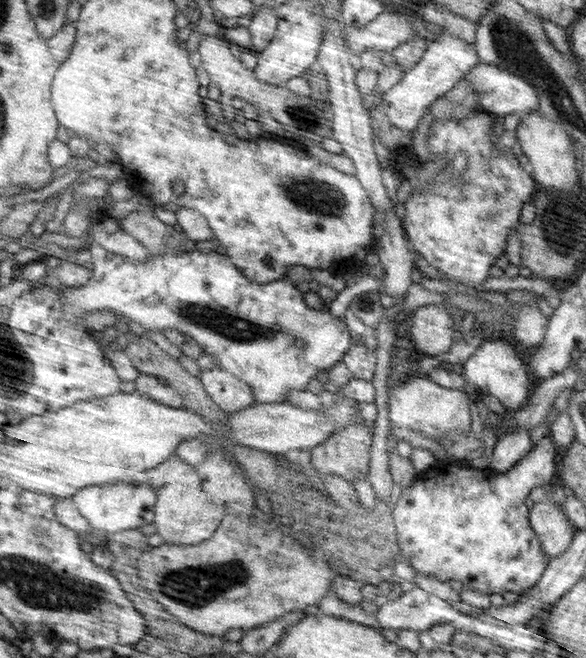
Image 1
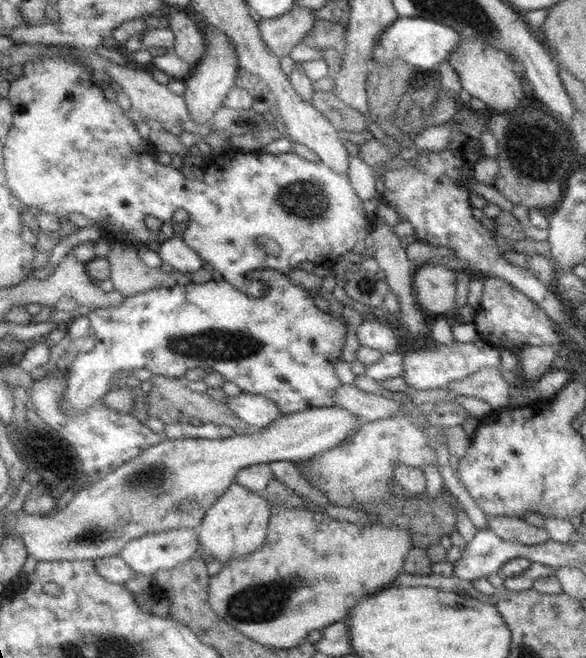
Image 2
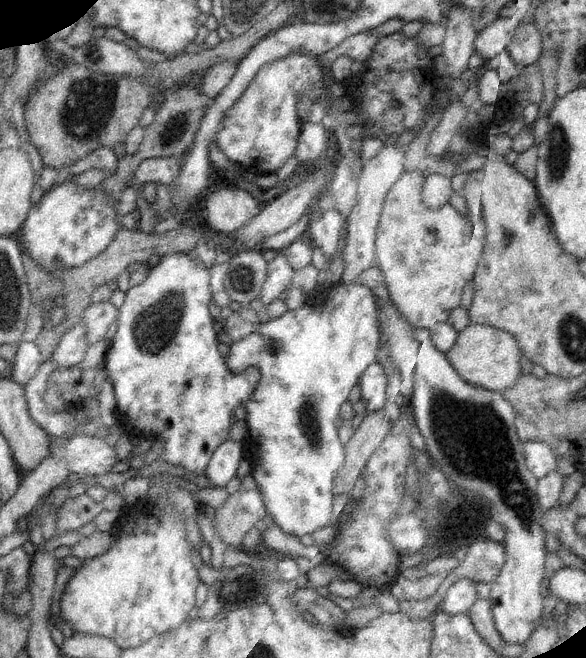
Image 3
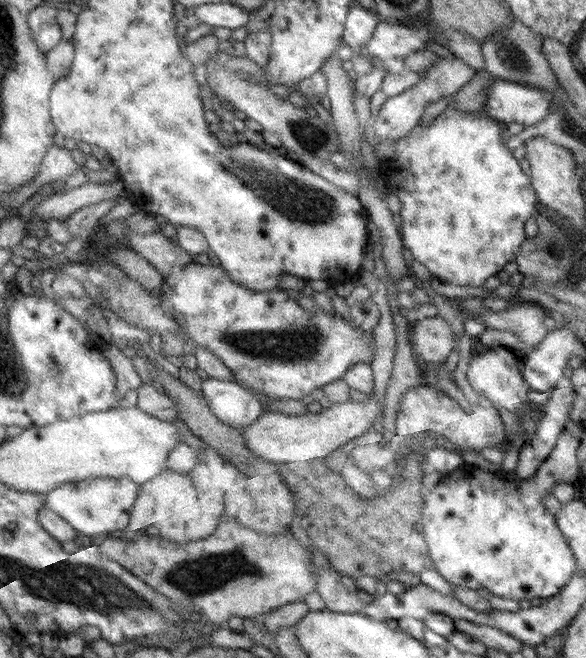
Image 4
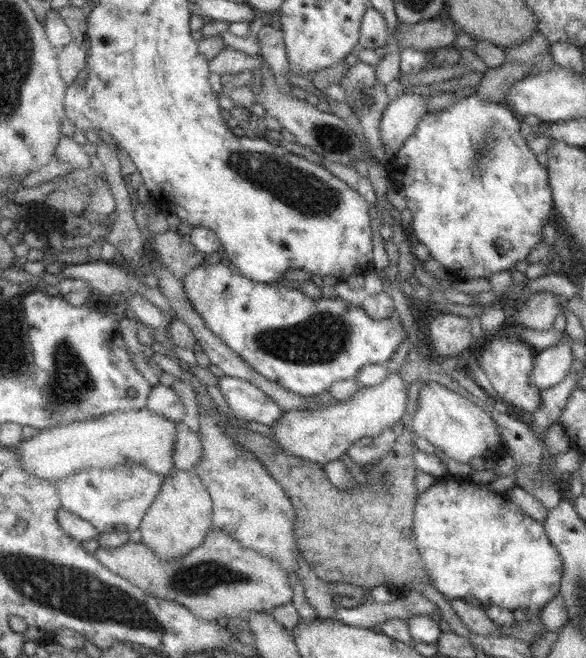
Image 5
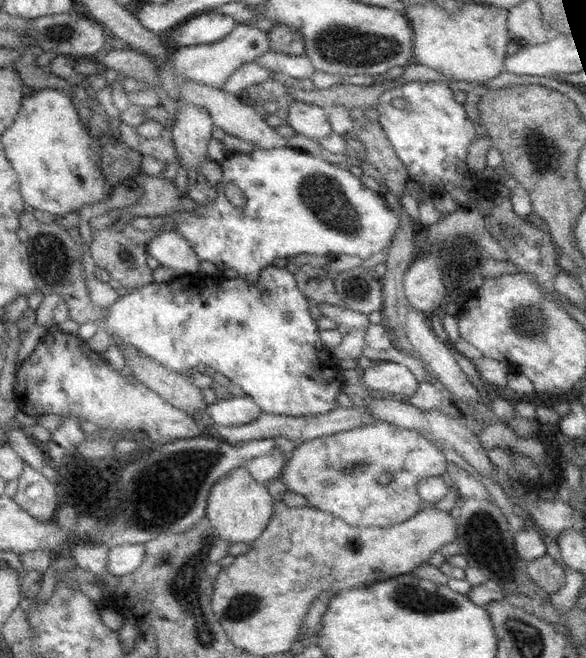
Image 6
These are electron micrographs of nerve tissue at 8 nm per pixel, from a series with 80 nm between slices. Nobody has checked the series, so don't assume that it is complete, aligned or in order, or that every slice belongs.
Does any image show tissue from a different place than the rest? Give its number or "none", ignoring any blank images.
none

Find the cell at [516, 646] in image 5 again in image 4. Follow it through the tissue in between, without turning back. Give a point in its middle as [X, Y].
[491, 637]

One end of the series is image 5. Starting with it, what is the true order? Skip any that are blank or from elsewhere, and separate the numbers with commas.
5, 4, 1, 2, 3, 6

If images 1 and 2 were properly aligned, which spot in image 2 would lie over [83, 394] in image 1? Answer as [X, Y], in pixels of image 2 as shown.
[125, 455]

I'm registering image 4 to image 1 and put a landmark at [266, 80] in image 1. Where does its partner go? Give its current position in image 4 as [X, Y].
[265, 90]

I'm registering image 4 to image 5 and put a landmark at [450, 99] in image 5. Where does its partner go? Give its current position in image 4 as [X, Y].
[437, 104]

